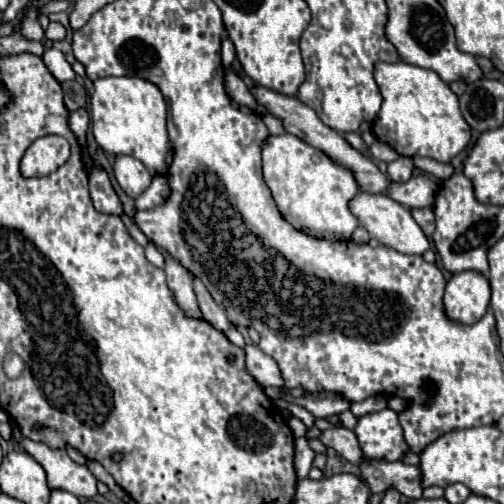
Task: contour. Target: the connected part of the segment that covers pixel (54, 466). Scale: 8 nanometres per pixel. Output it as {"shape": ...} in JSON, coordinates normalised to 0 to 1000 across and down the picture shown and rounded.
{"shape":[[[44,869],[40,885],[87,929],[99,968],[135,972],[167,988],[187,988],[194,980],[187,940],[171,925],[151,921],[131,893],[103,893],[87,877],[67,877],[60,869]]]}

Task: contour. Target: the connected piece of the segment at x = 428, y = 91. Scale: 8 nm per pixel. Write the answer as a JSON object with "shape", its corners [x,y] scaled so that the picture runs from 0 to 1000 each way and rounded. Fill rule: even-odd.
{"shape":[[[746,123],[742,159],[758,187],[750,238],[738,246],[742,270],[778,290],[794,310],[849,310],[893,321],[933,282],[933,254],[913,226],[909,190],[857,139],[810,123]]]}

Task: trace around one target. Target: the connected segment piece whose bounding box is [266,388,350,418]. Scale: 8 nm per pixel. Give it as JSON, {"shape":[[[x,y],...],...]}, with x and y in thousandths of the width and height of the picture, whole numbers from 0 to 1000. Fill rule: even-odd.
{"shape":[[[532,770],[528,774],[532,786],[540,790],[567,790],[579,802],[603,806],[623,829],[651,829],[663,821],[679,821],[683,813],[694,810],[694,798],[675,786],[675,782],[659,782],[659,778],[631,778],[631,782],[603,782],[599,790],[579,790],[575,782],[556,786],[552,770]]]}

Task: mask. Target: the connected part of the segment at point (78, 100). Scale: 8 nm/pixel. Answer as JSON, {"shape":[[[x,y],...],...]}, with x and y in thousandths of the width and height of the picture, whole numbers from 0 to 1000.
{"shape":[[[147,159],[123,163],[123,175],[127,175],[127,206],[139,222],[171,210],[171,183],[155,163],[147,163]]]}

